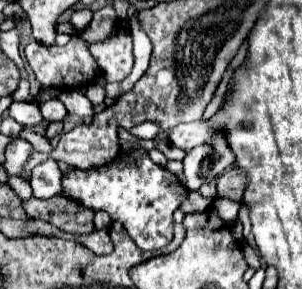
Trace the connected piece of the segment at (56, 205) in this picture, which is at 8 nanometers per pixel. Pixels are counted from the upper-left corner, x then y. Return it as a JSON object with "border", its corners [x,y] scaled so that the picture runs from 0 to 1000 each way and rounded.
{"border":[[[185,671],[166,692],[93,685],[73,692],[73,720],[93,740],[93,754],[139,754],[245,817],[311,803],[311,727],[252,706],[238,685],[219,685],[212,671]]]}

